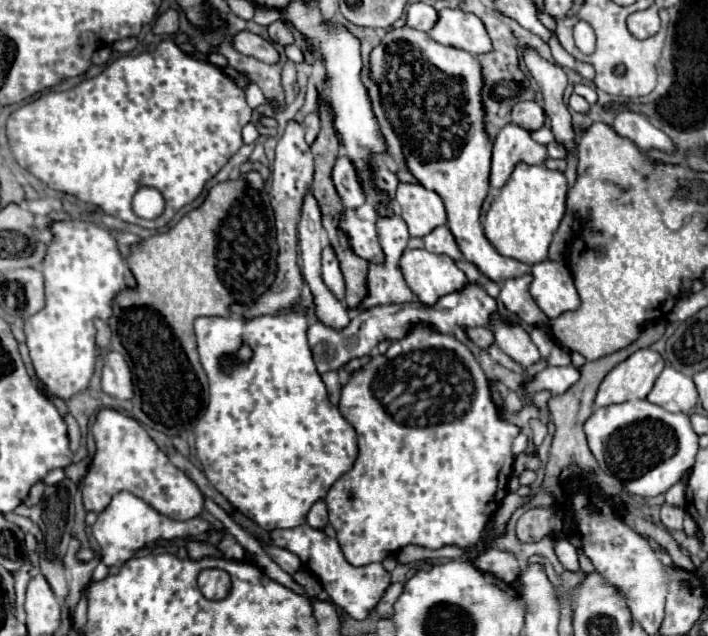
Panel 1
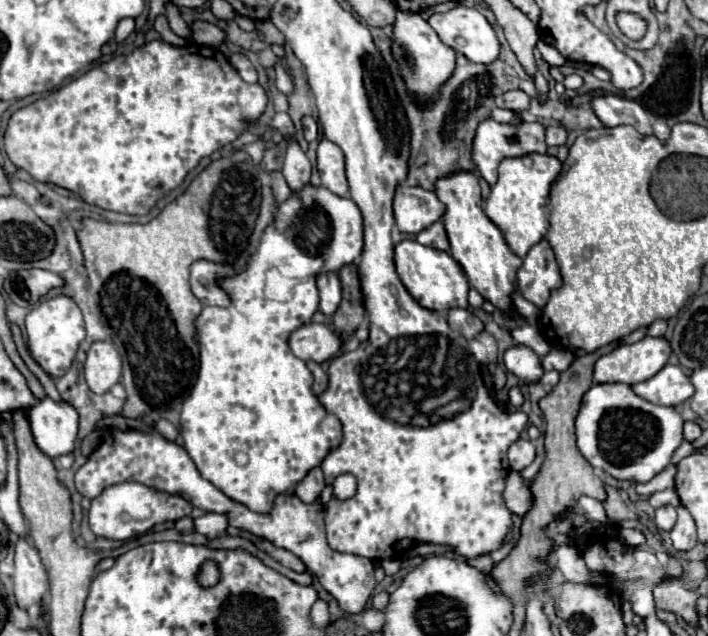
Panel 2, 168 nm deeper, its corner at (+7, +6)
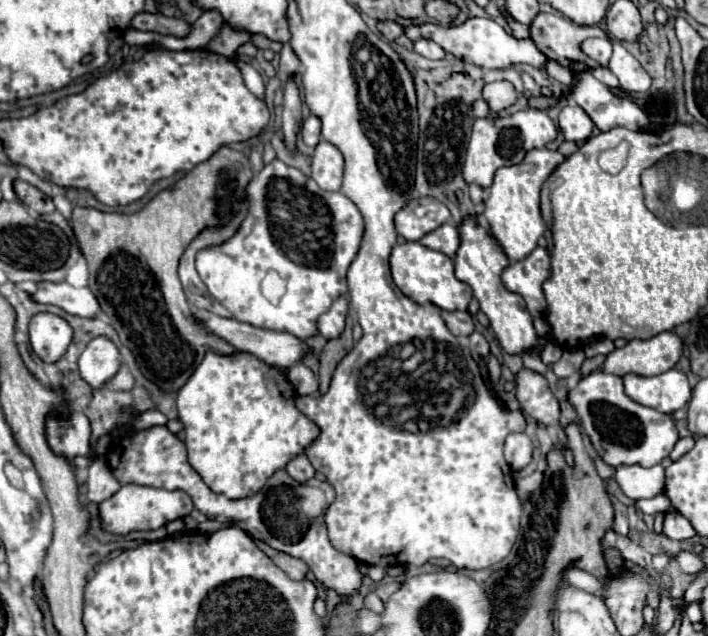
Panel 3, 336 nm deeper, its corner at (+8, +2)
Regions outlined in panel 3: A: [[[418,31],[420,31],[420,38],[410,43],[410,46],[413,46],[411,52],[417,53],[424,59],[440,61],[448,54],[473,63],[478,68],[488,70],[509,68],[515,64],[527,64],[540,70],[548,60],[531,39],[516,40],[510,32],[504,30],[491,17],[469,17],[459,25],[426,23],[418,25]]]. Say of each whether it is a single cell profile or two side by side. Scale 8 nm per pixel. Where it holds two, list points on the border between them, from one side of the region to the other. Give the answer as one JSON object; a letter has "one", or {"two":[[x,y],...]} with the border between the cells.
{"A":{"two":[[420,37],[432,39],[446,54]]}}

